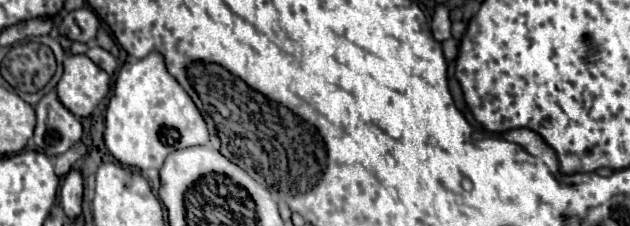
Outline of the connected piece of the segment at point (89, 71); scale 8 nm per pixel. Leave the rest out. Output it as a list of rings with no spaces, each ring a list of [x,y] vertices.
[[[66,56],[64,58],[64,74],[56,86],[58,100],[80,118],[92,114],[92,110],[100,104],[100,100],[110,90],[110,76],[96,68],[88,56]]]

